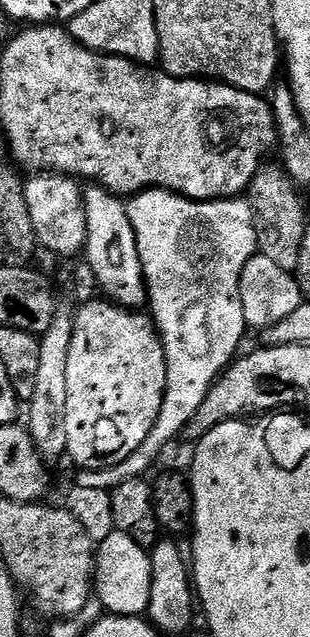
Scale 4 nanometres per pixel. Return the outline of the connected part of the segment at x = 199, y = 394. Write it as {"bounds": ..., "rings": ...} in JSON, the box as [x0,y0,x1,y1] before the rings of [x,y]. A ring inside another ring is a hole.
{"bounds":[76,188,258,492],"rings":[[[151,188],[137,193],[128,201],[131,226],[139,242],[139,262],[143,262],[147,308],[163,342],[167,362],[167,386],[163,394],[163,406],[159,406],[159,418],[151,426],[151,434],[143,438],[143,446],[131,454],[119,466],[107,470],[81,470],[76,474],[76,486],[88,486],[90,490],[109,492],[123,482],[146,475],[145,471],[165,452],[165,447],[176,436],[184,433],[187,422],[199,414],[199,406],[207,394],[215,387],[223,373],[238,355],[237,347],[247,333],[243,318],[243,298],[241,297],[241,275],[251,257],[258,255],[257,235],[253,221],[253,205],[245,198],[227,200],[188,200],[176,192],[166,192],[163,188]]]}

